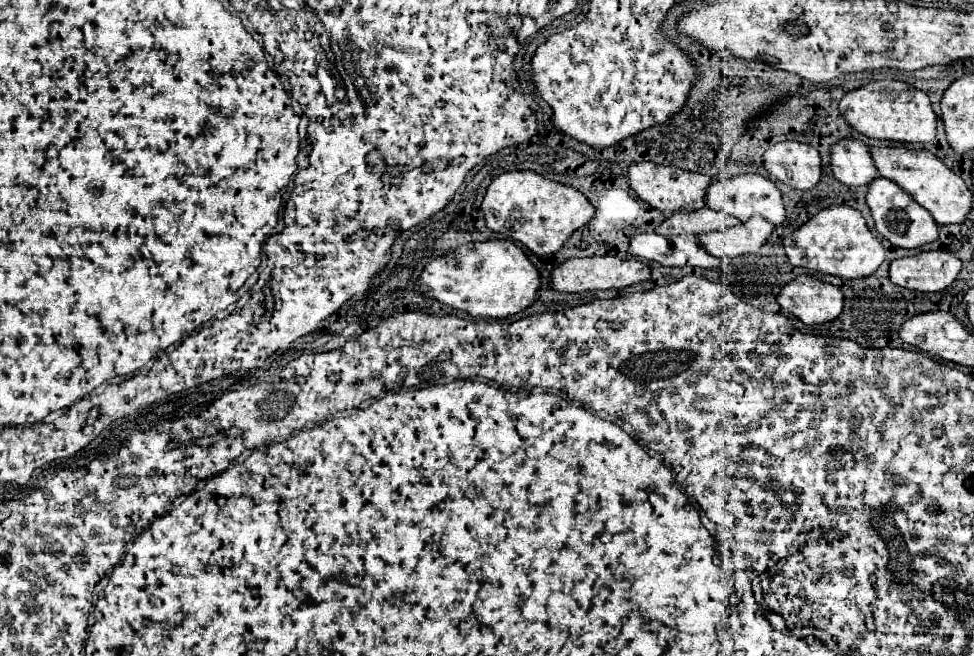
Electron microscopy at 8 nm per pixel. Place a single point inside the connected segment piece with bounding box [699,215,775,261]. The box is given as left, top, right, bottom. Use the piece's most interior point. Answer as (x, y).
(749, 237)

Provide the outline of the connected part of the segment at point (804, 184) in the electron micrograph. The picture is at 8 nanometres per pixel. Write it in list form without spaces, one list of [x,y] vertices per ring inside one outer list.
[[[783,141],[767,149],[763,167],[773,179],[803,191],[813,189],[823,175],[819,151],[799,141]]]

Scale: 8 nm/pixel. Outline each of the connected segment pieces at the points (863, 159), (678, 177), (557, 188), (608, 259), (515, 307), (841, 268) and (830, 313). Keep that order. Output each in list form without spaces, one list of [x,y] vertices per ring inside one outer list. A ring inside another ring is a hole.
[[[843,139],[831,147],[831,169],[833,175],[849,187],[869,185],[875,177],[879,177],[869,149],[855,139]]]
[[[649,161],[631,165],[627,177],[629,177],[631,189],[637,193],[637,197],[661,213],[679,213],[679,211],[689,213],[689,211],[697,211],[697,209],[705,207],[705,193],[707,193],[707,187],[711,185],[711,177],[707,177],[707,175],[703,177],[699,173],[683,171],[683,169],[677,169],[671,165],[661,167],[661,165],[649,163]]]
[[[507,171],[507,173],[493,177],[491,185],[487,187],[481,211],[485,213],[485,223],[487,223],[489,231],[501,233],[505,237],[511,237],[511,239],[523,243],[535,255],[557,253],[563,247],[563,243],[573,235],[573,231],[583,227],[595,213],[593,205],[587,201],[587,197],[581,191],[561,185],[561,183],[555,183],[551,179],[545,179],[533,171]]]
[[[605,255],[605,257],[589,257],[589,259],[569,259],[561,263],[551,273],[551,287],[563,293],[583,293],[583,291],[597,291],[597,289],[625,289],[629,285],[643,283],[649,277],[651,277],[651,269],[645,263],[637,259],[621,261],[615,255]]]
[[[483,241],[461,245],[441,259],[433,259],[417,281],[417,293],[437,299],[471,317],[503,319],[531,307],[537,299],[541,275],[513,241]]]
[[[833,205],[819,211],[805,225],[783,241],[785,253],[793,267],[821,271],[841,279],[861,279],[873,275],[885,259],[881,241],[869,231],[861,211],[845,205]]]
[[[799,275],[781,289],[777,303],[783,311],[793,313],[805,325],[821,325],[839,317],[843,311],[843,293],[835,285]]]

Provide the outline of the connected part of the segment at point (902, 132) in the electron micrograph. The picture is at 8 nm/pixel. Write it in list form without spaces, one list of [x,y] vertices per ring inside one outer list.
[[[873,81],[865,87],[849,91],[839,103],[839,113],[851,129],[871,139],[895,143],[929,143],[937,133],[937,115],[933,113],[927,93],[901,81]]]

